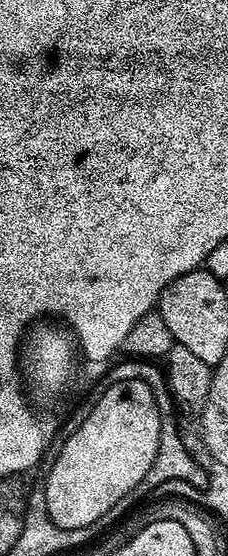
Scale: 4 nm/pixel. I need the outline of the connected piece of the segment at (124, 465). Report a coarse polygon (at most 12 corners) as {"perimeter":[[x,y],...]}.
{"perimeter":[[142,379],[113,381],[64,441],[42,504],[90,527],[158,455]]}

